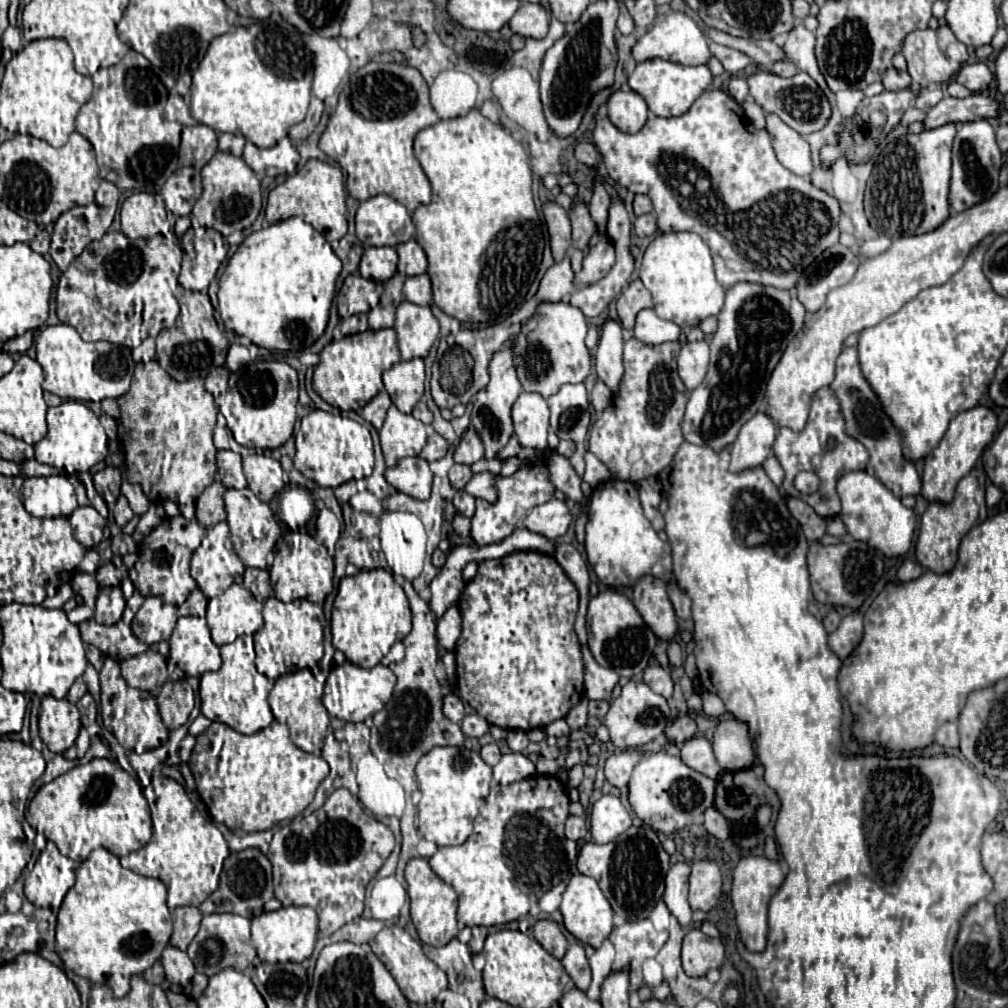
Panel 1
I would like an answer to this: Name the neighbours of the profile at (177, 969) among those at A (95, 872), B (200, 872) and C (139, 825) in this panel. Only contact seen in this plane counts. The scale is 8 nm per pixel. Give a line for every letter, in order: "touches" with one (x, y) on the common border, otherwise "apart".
A: touches (162, 951)
B: apart
C: apart

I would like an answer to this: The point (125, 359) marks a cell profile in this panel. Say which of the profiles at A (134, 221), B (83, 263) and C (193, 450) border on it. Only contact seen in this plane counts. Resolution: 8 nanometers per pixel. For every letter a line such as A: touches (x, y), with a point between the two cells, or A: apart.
A: apart
B: touches (94, 341)
C: touches (130, 382)

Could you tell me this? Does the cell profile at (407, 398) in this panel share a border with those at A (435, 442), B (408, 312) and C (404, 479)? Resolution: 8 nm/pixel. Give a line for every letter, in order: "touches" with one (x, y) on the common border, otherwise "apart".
A: apart
B: touches (413, 358)
C: apart

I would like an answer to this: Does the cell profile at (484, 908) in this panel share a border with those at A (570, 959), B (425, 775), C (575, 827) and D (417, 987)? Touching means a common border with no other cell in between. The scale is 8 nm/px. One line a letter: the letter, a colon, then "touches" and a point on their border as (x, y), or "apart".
A: apart
B: touches (472, 825)
C: touches (564, 828)
D: apart

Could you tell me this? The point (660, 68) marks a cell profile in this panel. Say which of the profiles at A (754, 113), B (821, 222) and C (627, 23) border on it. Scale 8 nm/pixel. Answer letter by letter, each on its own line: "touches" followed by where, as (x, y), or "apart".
A: apart
B: touches (682, 113)
C: apart

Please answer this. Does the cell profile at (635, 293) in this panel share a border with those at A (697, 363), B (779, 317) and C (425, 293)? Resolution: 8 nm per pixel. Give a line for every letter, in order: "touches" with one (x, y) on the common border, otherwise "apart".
A: apart
B: apart
C: apart

